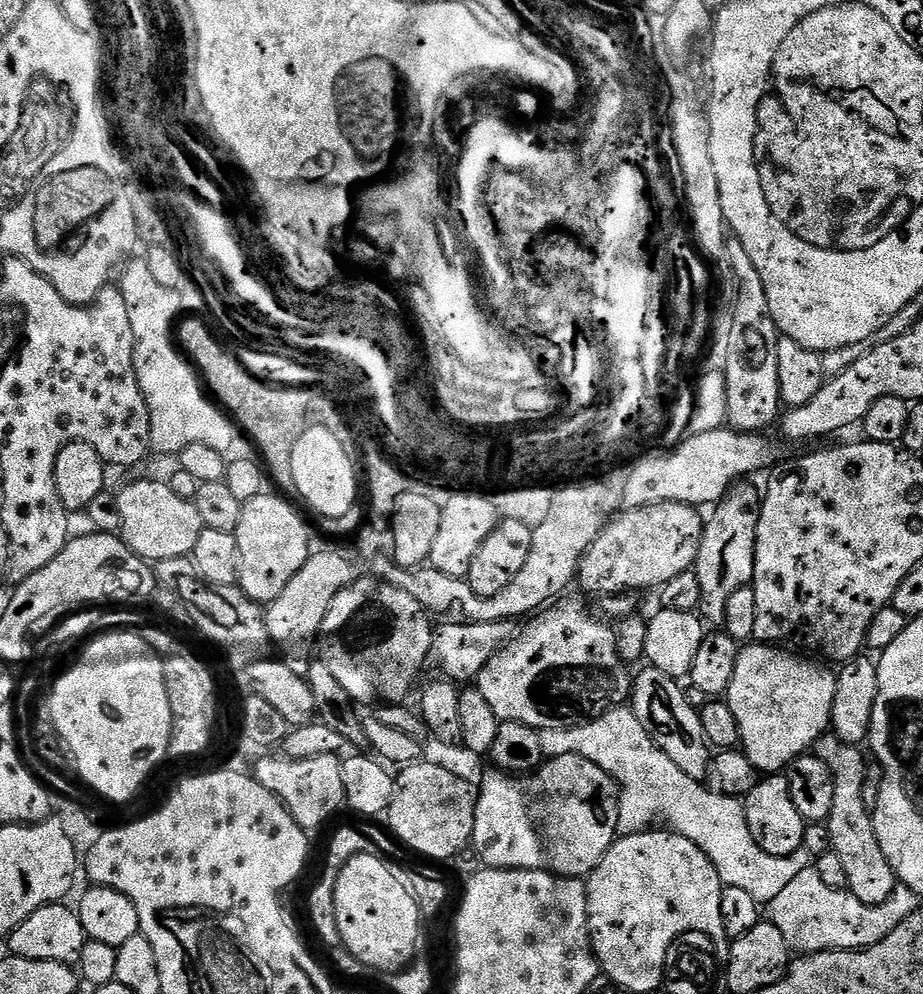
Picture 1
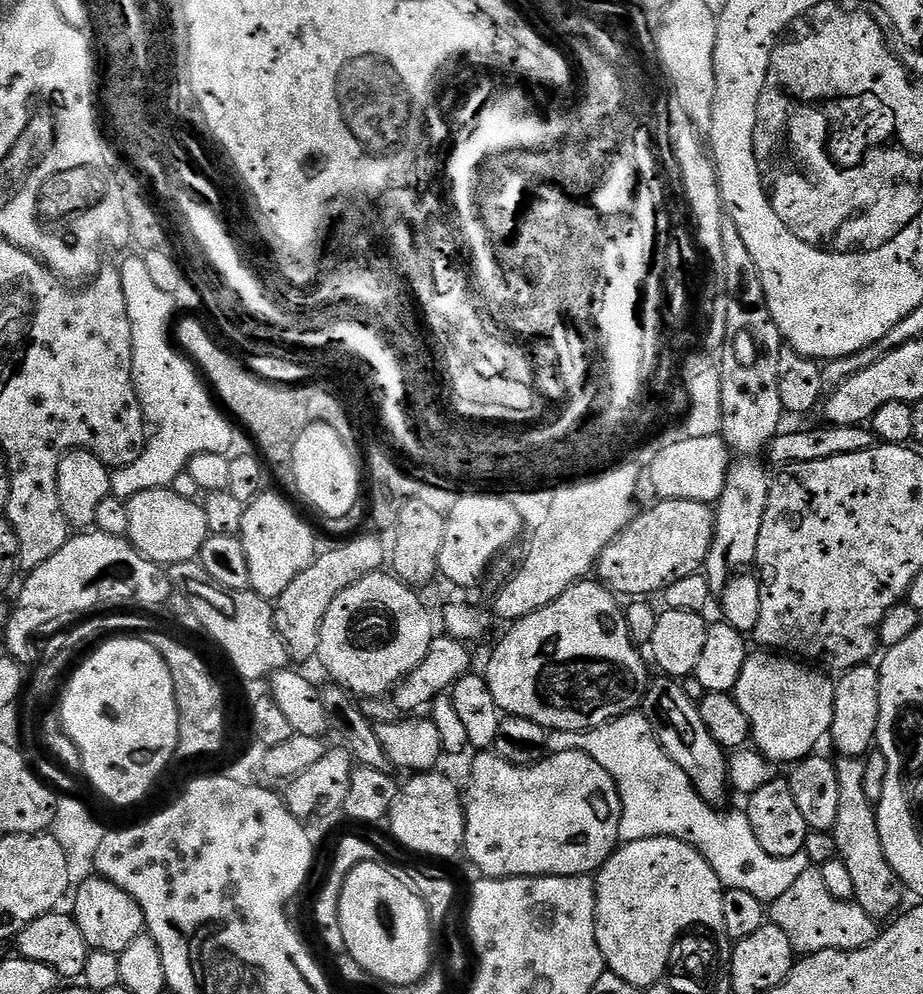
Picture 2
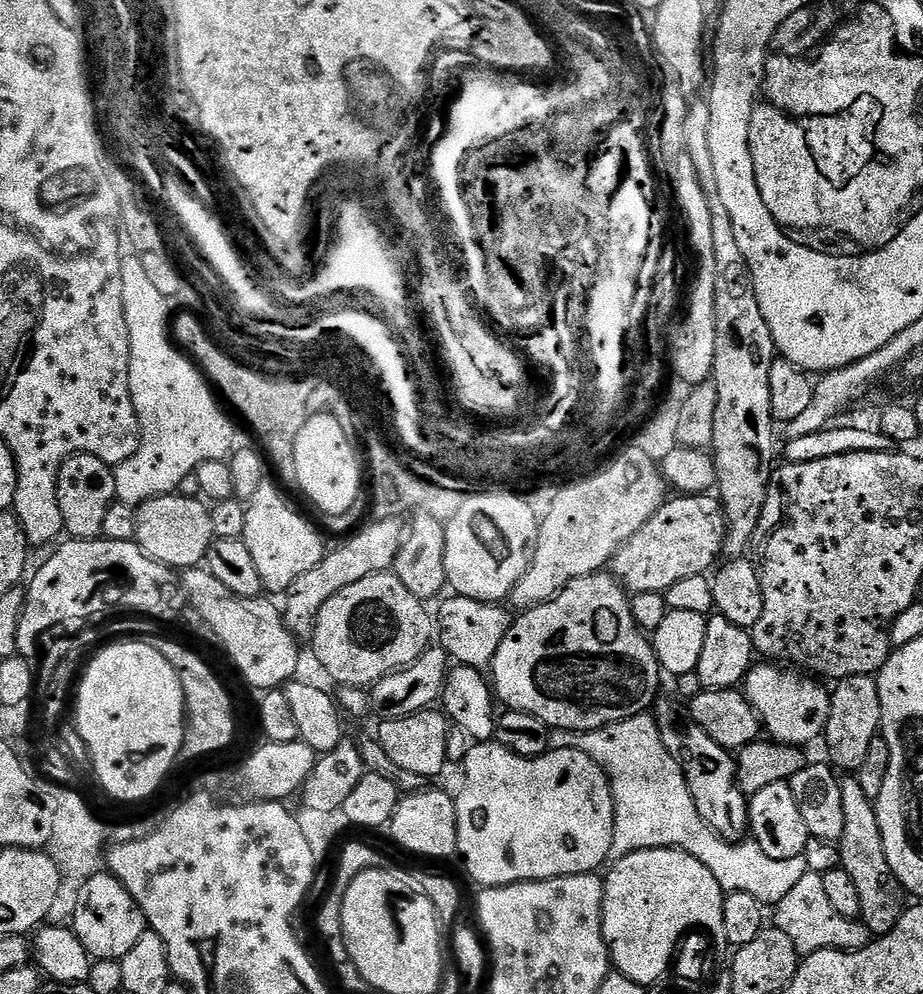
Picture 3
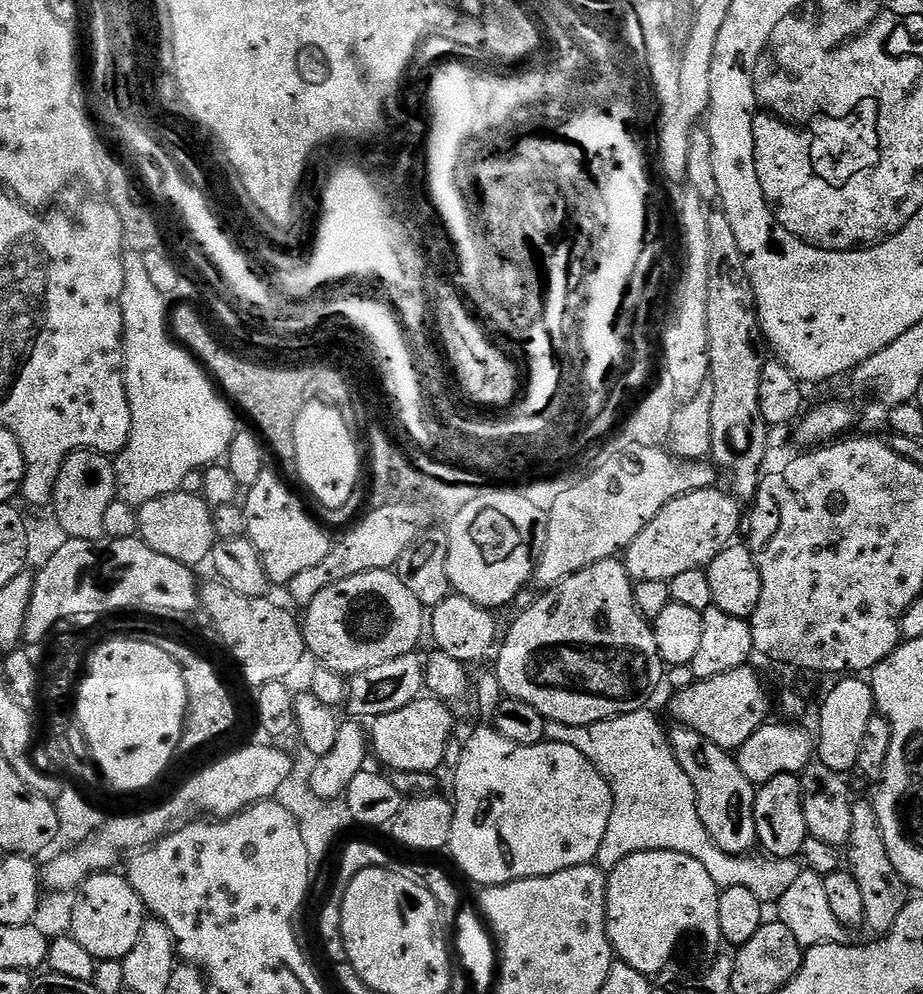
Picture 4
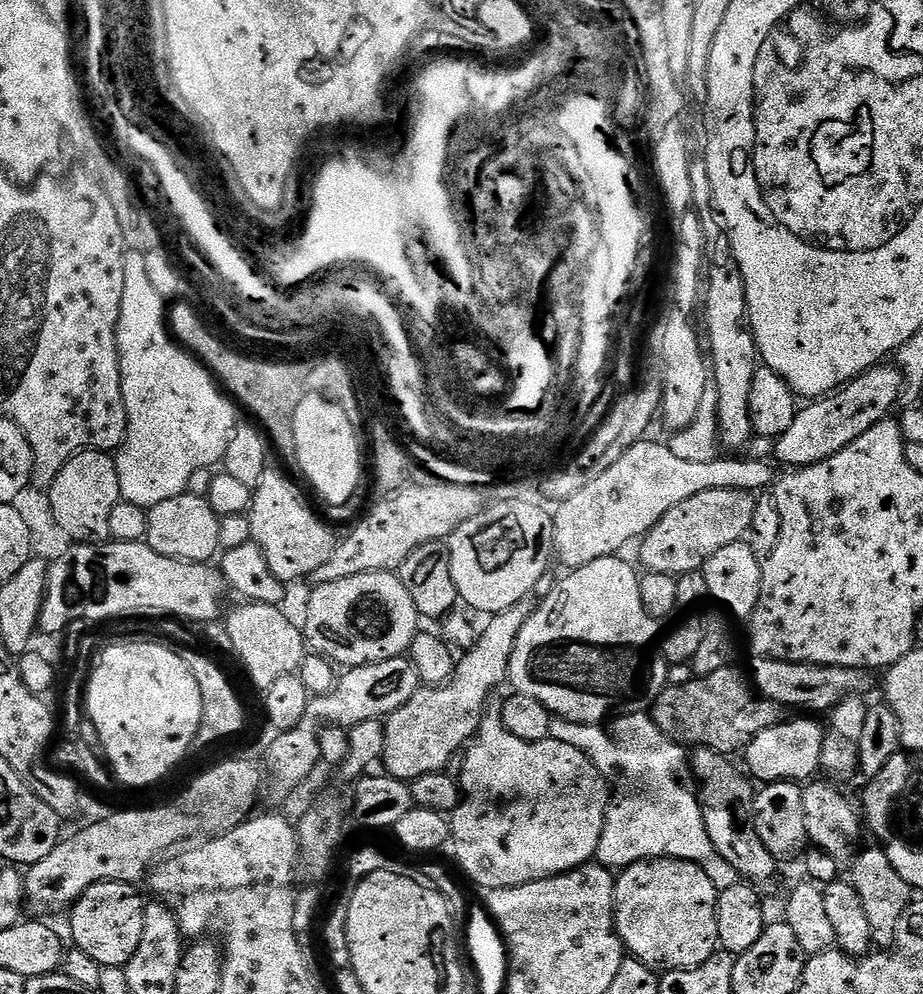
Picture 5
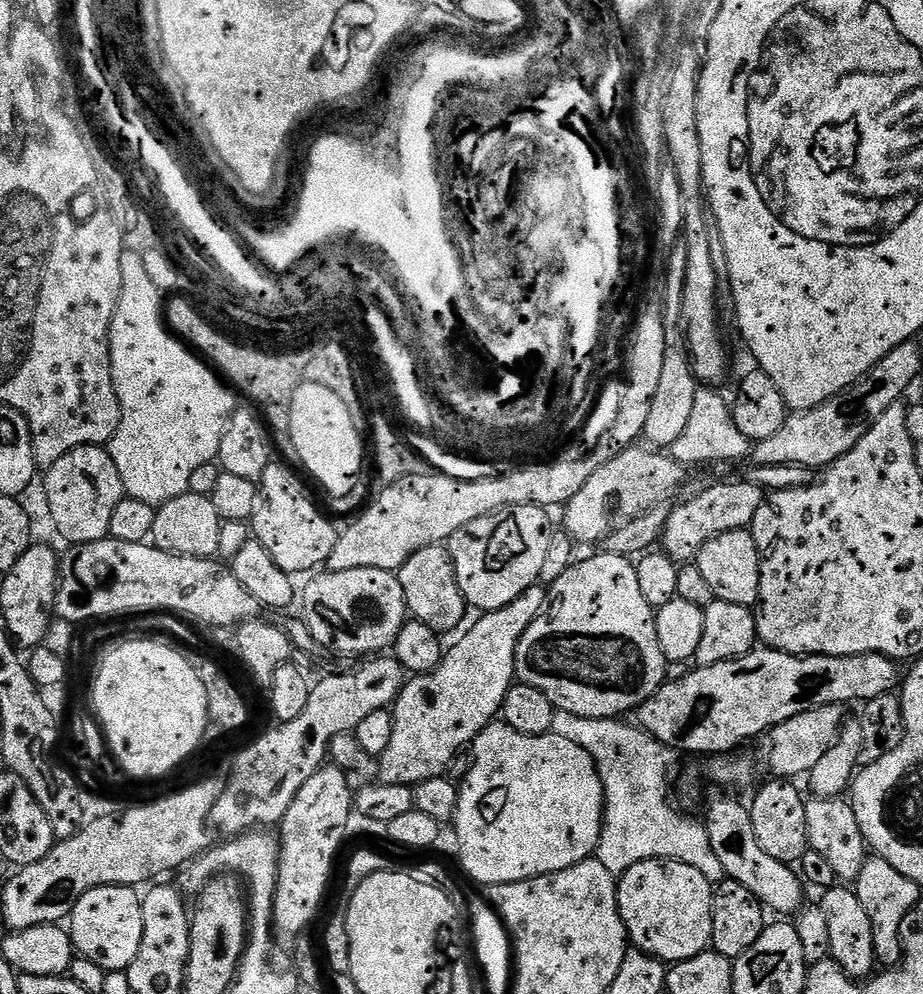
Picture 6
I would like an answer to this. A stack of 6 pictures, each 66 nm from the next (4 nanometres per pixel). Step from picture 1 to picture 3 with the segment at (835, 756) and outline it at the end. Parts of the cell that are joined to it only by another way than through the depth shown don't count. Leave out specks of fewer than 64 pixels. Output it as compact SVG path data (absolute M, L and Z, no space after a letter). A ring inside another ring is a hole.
M848 776L841 781L842 811L845 813L845 825L842 838L838 842L840 851L839 867L850 874L855 888L858 889L860 916L873 937L885 936L902 918L906 907L906 893L900 880L890 870L890 862L886 858L886 850L882 842L882 830L878 826L876 807L873 801L866 798L857 777Z

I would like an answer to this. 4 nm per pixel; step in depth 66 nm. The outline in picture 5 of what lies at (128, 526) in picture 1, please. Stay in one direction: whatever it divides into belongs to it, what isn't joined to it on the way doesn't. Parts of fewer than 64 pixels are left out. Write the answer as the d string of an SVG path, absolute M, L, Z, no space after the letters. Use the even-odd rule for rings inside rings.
M187 494L178 498L166 498L158 506L148 509L148 534L146 542L158 554L175 560L189 560L195 564L211 561L221 551L218 542L220 517L202 496Z

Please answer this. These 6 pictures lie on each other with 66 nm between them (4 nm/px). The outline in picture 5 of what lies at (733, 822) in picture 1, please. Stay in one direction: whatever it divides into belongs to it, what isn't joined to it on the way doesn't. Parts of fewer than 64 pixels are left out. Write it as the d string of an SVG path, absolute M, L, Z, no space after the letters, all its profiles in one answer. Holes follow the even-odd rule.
M630 712L605 724L579 724L553 718L550 737L582 750L611 789L602 838L595 854L604 868L623 870L643 860L685 860L697 864L717 890L738 883L734 866L716 853L710 834L706 834L689 749L662 734L648 712Z

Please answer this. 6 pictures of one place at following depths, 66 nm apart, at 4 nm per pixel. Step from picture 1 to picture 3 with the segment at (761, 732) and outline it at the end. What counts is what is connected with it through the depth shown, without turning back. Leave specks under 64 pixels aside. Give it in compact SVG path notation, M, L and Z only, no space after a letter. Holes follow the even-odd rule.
M770 662L760 663L749 669L742 682L742 690L748 703L760 717L767 735L777 743L799 748L814 739L817 741L823 735L828 721L831 700L829 691L826 688L824 690L818 684L819 681L807 675L782 670L780 668L783 667Z

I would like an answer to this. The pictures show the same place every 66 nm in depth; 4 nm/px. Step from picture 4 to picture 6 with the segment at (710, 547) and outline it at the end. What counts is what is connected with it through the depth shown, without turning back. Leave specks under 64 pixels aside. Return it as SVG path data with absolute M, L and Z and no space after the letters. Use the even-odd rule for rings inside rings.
M747 478L732 480L729 484L712 484L702 489L697 496L690 497L685 504L671 509L668 521L664 524L662 551L665 556L675 560L677 565L695 561L702 546L706 546L710 538L747 529L755 516L760 515L765 504L765 489L754 486Z

